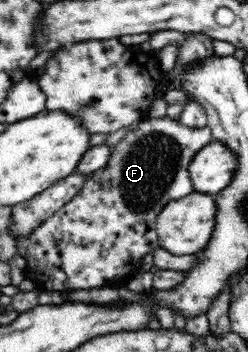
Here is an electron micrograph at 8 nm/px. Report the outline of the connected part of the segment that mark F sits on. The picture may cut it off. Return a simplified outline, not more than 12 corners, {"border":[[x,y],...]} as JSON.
{"border":[[148,114],[18,253],[47,291],[113,287],[194,193],[208,125]]}

